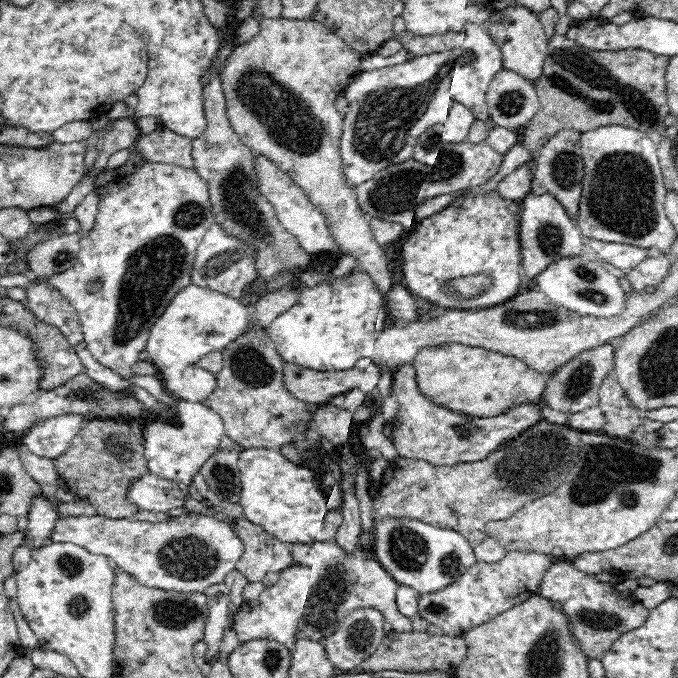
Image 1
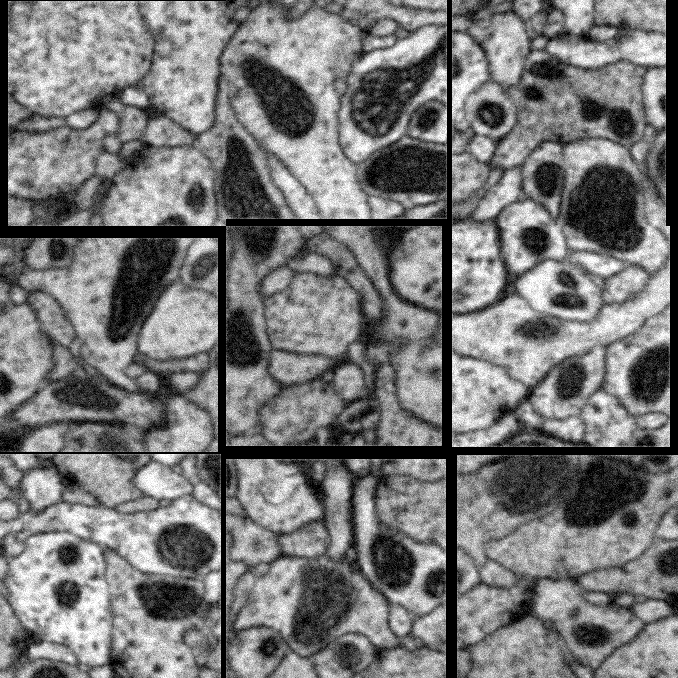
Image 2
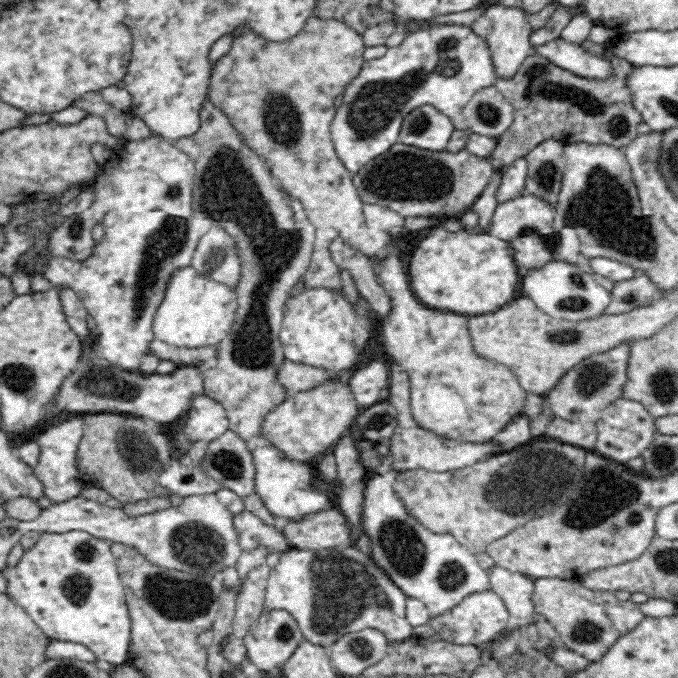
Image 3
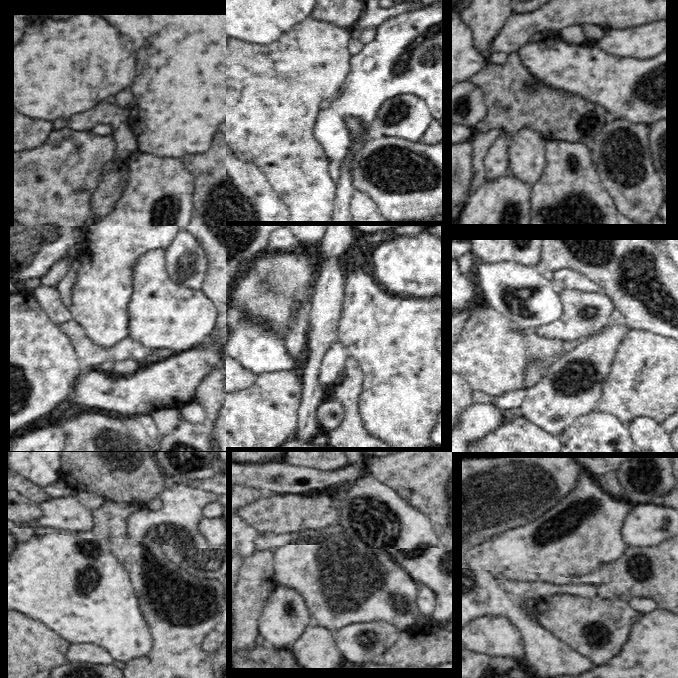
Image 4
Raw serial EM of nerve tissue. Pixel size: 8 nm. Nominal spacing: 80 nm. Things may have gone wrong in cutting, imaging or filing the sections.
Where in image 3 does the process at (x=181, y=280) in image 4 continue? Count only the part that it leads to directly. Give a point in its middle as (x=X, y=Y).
(x=218, y=259)

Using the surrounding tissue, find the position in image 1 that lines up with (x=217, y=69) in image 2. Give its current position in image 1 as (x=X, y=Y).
(x=207, y=81)

